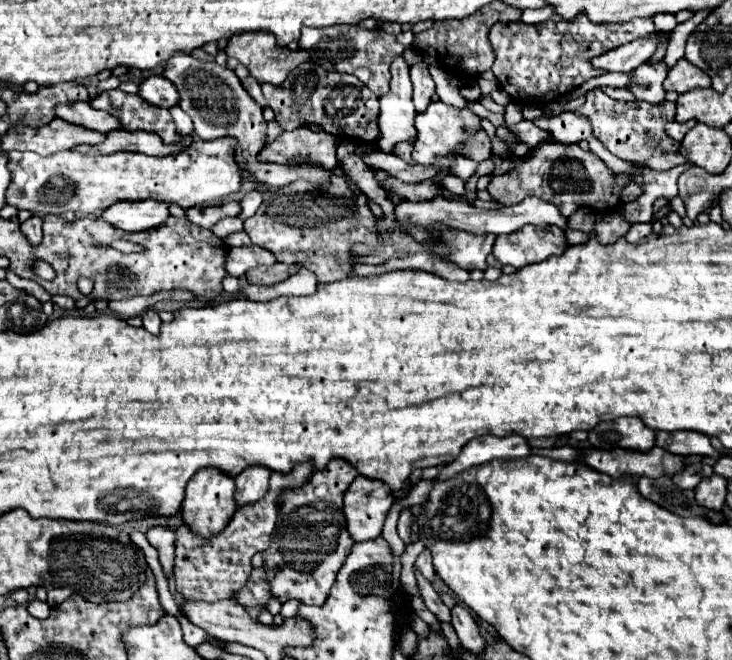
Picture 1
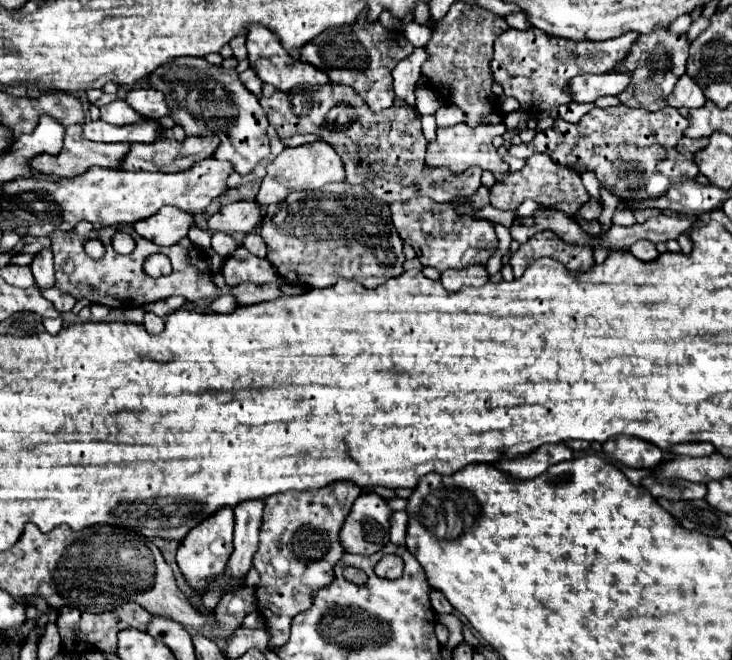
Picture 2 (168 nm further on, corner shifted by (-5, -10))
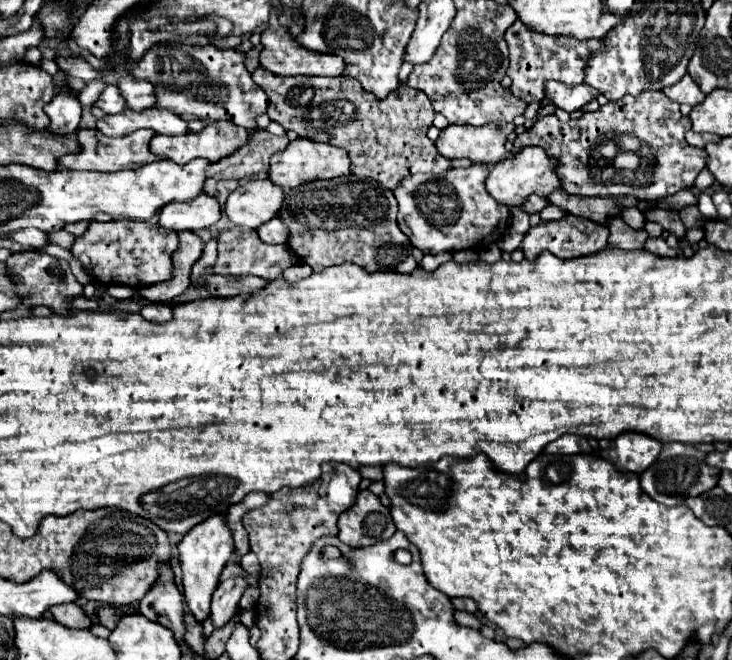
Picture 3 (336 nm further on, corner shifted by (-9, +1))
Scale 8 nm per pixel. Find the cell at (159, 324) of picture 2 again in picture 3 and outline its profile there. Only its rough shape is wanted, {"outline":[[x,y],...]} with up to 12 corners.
{"outline":[[145,304],[141,316],[149,322],[169,322],[167,304]]}

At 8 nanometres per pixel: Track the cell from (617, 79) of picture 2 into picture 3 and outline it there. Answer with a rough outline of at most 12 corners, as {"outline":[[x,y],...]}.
{"outline":[[549,82],[545,98],[567,112],[599,96],[589,84]]}

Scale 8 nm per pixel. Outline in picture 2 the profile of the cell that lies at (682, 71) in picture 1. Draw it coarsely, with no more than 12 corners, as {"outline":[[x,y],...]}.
{"outline":[[683,75],[667,99],[671,107],[695,109],[705,95],[689,75]]}

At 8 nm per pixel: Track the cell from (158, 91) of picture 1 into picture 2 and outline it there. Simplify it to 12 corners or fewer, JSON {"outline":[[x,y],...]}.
{"outline":[[133,89],[125,101],[145,119],[169,115],[157,89]]}

